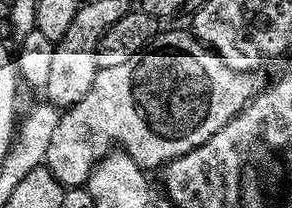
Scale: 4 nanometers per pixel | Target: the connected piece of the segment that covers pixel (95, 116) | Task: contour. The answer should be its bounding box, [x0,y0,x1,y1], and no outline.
[44,30,263,189]

